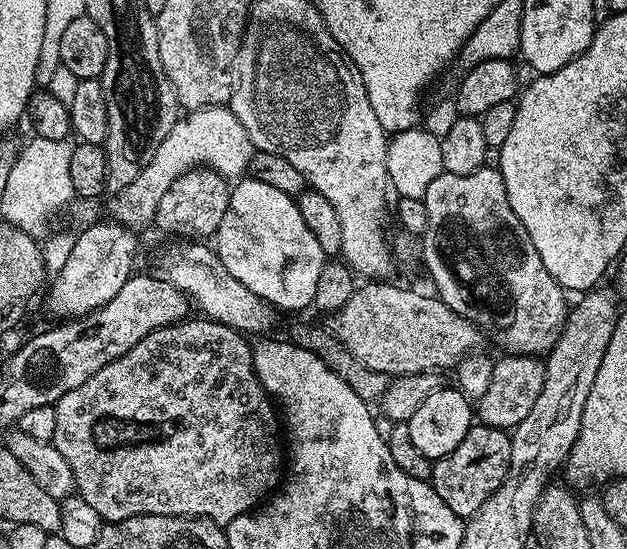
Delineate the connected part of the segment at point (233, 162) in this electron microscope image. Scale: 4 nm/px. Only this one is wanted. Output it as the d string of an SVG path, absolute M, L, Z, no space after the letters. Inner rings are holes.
M226 105L191 109L185 115L179 116L172 131L168 131L168 135L164 135L164 143L160 143L160 147L156 147L156 155L152 155L152 163L148 163L148 167L144 167L144 171L140 175L136 175L136 179L132 179L132 183L128 183L128 187L113 194L114 202L110 205L111 211L114 212L111 213L113 220L117 221L119 225L127 225L129 229L135 231L141 231L145 225L153 226L160 199L167 194L168 187L171 187L190 169L205 167L214 170L225 179L238 179L249 170L250 160L254 158L255 152L254 145L248 139L248 131L244 131L240 119L236 119L234 112Z

